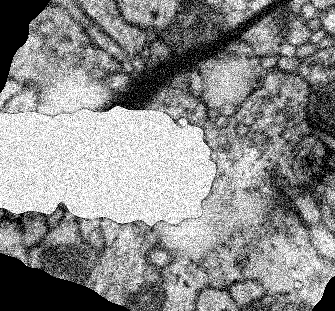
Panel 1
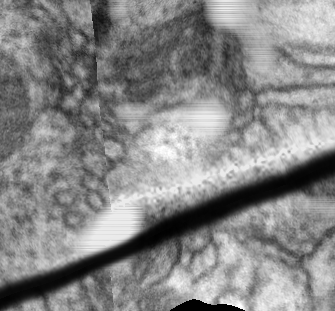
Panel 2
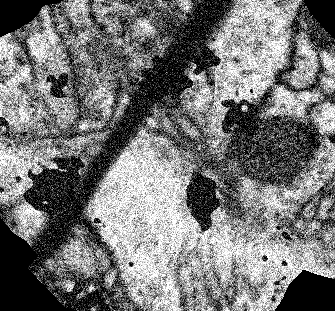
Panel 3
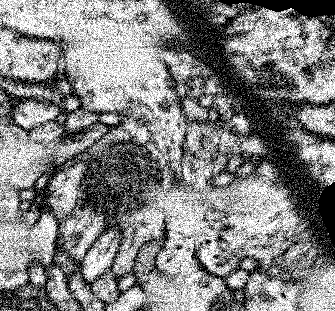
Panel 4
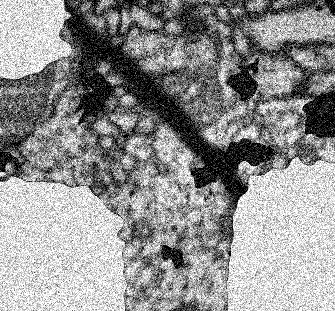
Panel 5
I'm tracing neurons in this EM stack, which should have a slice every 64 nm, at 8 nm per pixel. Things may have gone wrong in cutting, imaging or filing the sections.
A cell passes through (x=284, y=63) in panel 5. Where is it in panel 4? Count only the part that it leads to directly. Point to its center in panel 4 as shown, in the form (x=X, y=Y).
(x=6, y=53)

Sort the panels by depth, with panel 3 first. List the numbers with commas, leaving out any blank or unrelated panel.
3, 4, 1, 2, 5

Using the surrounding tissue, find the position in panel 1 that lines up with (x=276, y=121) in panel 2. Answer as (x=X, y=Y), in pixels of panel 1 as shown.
(x=104, y=62)

